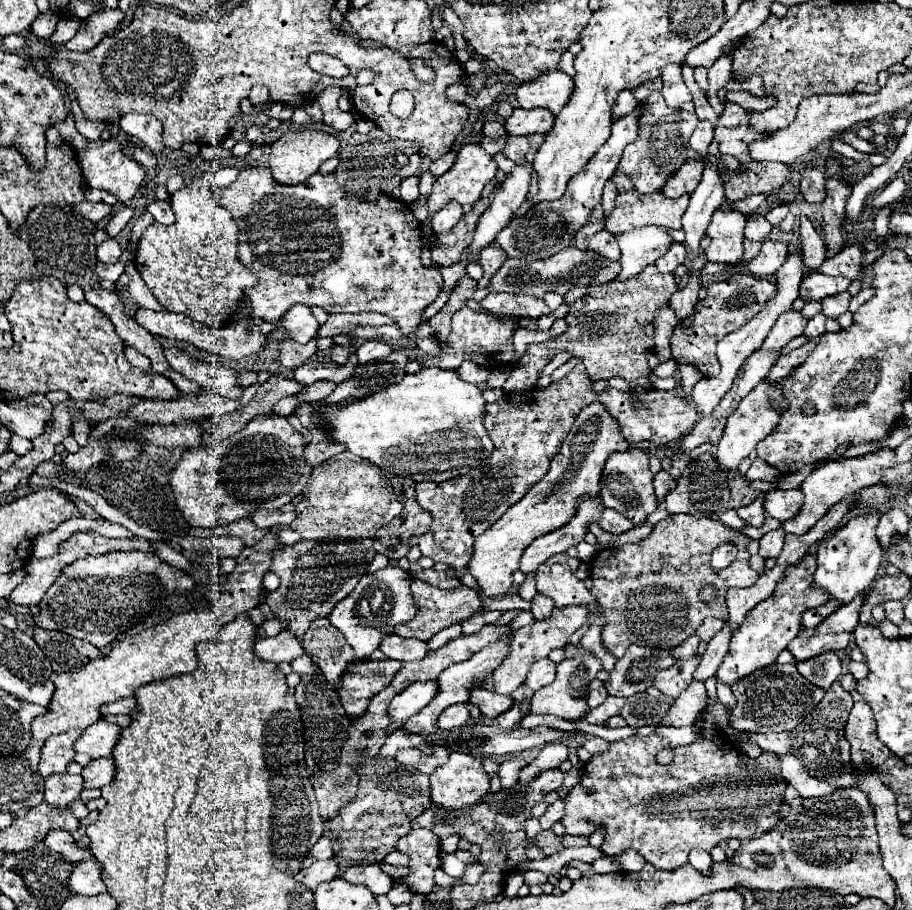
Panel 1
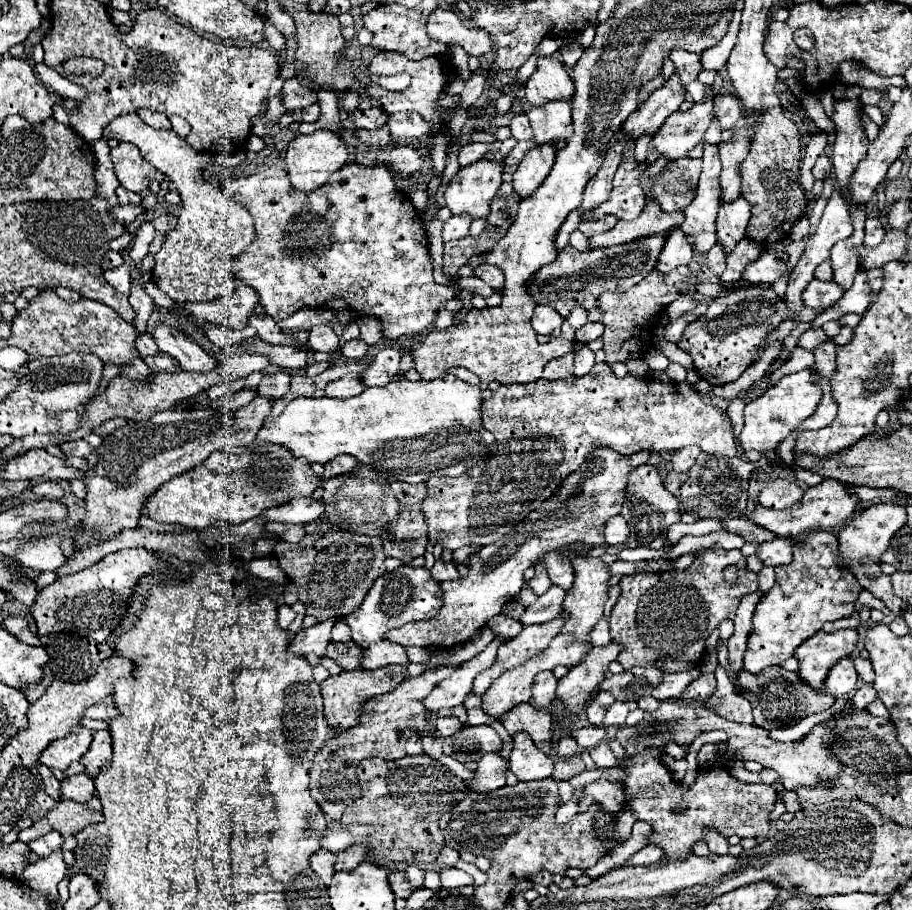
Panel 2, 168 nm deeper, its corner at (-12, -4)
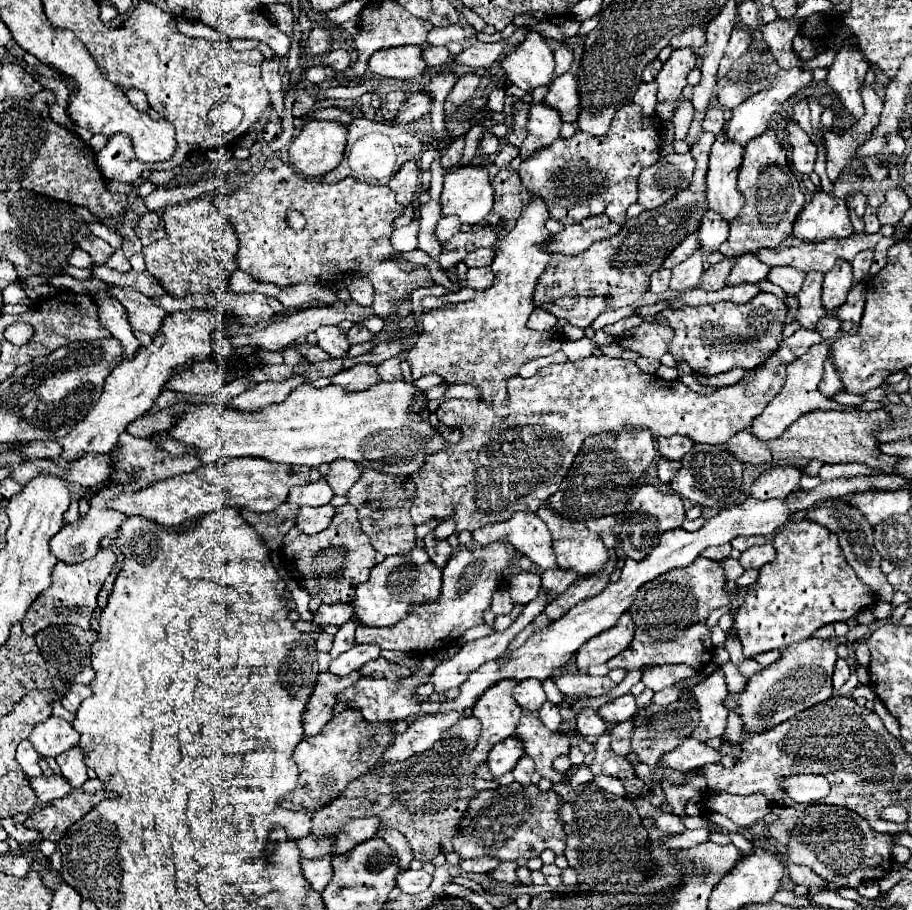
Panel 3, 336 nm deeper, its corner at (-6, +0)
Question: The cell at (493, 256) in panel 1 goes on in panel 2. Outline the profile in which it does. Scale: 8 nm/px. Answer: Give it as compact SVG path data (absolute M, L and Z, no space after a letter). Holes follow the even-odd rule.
M480 264L474 270L474 276L482 278L492 290L502 290L504 288L504 274L502 274L500 268L494 268L490 264Z

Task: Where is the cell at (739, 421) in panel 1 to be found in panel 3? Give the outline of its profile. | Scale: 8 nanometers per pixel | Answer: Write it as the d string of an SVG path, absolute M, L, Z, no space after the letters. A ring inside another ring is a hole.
M822 340L820 344L812 346L804 356L800 356L796 362L792 362L786 368L786 382L782 386L782 390L772 398L772 402L764 408L764 412L760 416L756 416L750 424L752 434L758 440L774 440L778 438L792 422L796 422L796 418L800 418L802 414L808 414L812 410L840 410L840 412L862 412L856 406L842 406L836 404L824 396L820 396L818 384L822 380L822 372L824 372L824 358L830 354L830 346L826 340Z

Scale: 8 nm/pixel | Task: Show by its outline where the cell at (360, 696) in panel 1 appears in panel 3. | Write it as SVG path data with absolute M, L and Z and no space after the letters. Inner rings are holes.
M324 672L324 674L318 674L318 682L316 682L316 688L310 696L310 702L306 706L306 712L304 712L304 732L308 736L314 736L318 734L334 716L334 704L338 702L338 694L356 684L360 680L360 672L352 672L348 676L336 676L332 672Z

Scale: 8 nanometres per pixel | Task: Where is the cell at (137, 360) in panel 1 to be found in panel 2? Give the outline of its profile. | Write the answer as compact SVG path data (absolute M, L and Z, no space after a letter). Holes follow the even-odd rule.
M140 334L136 338L136 350L140 356L154 356L158 354L158 346L150 334Z

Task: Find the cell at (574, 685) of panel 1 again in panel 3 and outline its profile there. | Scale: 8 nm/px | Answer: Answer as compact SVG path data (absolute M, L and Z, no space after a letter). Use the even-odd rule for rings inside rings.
M624 612L616 626L606 630L604 634L588 640L576 654L576 668L586 672L594 664L606 664L610 658L620 654L630 642L634 634L634 622Z

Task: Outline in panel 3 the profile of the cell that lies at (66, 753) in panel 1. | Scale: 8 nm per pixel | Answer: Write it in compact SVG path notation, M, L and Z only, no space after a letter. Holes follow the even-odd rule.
M52 716L46 722L40 722L40 726L34 726L28 740L42 758L48 758L76 746L76 742L80 742L80 734L64 718Z

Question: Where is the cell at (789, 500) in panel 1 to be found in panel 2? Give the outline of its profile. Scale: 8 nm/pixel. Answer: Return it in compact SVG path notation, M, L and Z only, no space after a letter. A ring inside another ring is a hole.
M778 478L766 484L758 494L758 502L764 508L772 508L772 510L790 508L798 504L800 498L802 498L802 488L794 480L786 480L786 478L784 480Z

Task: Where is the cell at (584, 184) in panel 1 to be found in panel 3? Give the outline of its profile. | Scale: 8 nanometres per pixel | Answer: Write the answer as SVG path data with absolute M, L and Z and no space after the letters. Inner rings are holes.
M674 50L668 62L656 76L658 84L658 102L676 102L682 96L682 88L686 86L688 72L696 66L696 56L692 50Z

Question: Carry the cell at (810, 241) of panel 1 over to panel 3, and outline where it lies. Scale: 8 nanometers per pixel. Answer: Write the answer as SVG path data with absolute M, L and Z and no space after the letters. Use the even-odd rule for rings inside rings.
M808 272L806 282L798 294L798 316L796 320L812 330L816 326L816 322L824 316L824 308L822 308L822 282L824 282L824 274L822 272Z

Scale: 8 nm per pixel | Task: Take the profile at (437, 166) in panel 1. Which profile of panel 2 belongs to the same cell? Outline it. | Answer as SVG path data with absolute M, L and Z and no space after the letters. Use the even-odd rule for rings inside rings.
M470 142L470 144L466 144L460 150L458 162L460 162L460 166L470 166L470 164L478 162L480 158L484 158L490 150L492 150L492 144L476 144L476 142Z

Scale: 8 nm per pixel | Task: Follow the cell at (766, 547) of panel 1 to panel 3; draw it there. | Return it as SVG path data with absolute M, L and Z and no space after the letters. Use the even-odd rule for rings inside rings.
M764 544L764 546L752 546L748 550L742 552L740 556L740 564L748 570L748 568L762 568L764 564L772 562L776 558L776 550L772 544Z

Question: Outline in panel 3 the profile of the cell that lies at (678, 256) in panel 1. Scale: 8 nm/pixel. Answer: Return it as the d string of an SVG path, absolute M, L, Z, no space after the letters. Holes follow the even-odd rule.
M660 268L660 270L656 270L654 274L652 274L652 278L650 278L650 290L652 292L664 292L664 290L668 290L668 282L670 282L670 270L666 270L666 268Z

